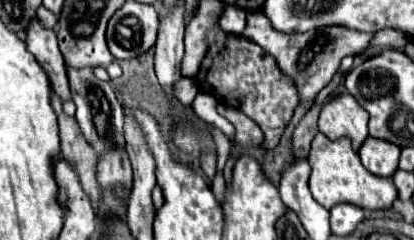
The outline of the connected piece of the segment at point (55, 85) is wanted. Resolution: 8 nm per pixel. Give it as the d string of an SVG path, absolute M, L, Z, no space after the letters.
M35 20L31 28L27 28L27 48L37 58L37 62L43 66L43 70L49 76L53 92L63 100L71 100L71 88L67 78L67 66L63 60L63 54L57 46L57 34L53 30L47 30Z

